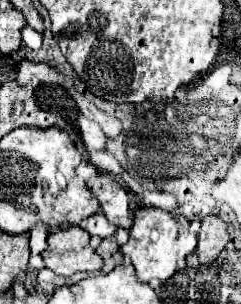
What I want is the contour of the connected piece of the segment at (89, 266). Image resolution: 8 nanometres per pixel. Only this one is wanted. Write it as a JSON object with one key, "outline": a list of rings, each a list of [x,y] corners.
{"outline":[[[61,228],[49,234],[49,248],[41,254],[49,270],[59,276],[73,276],[77,272],[99,272],[103,268],[101,256],[91,248],[89,234],[79,228]]]}

